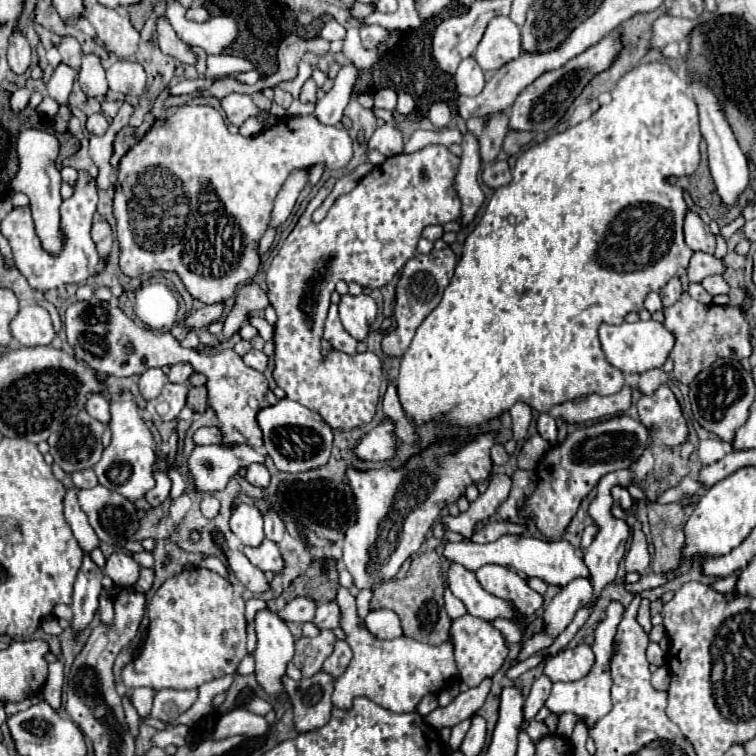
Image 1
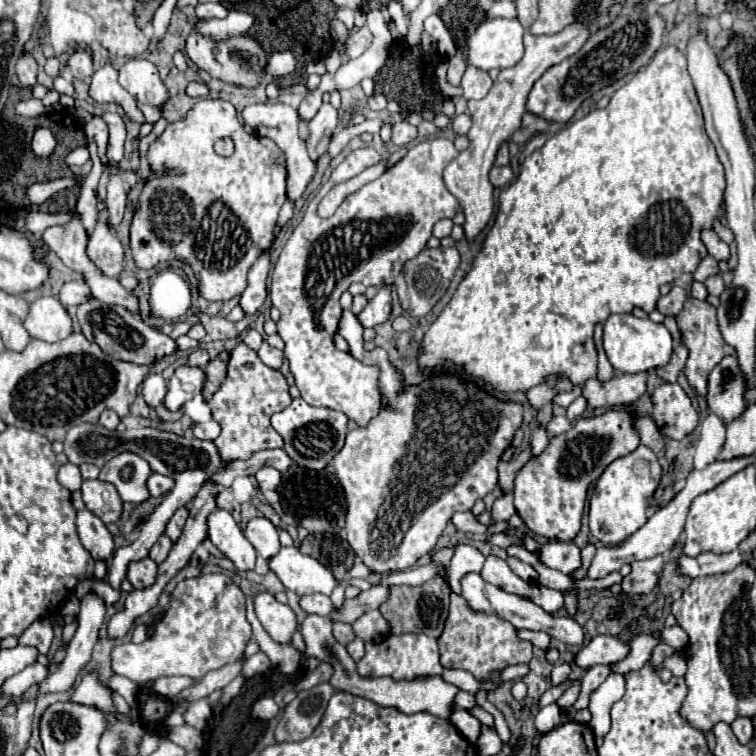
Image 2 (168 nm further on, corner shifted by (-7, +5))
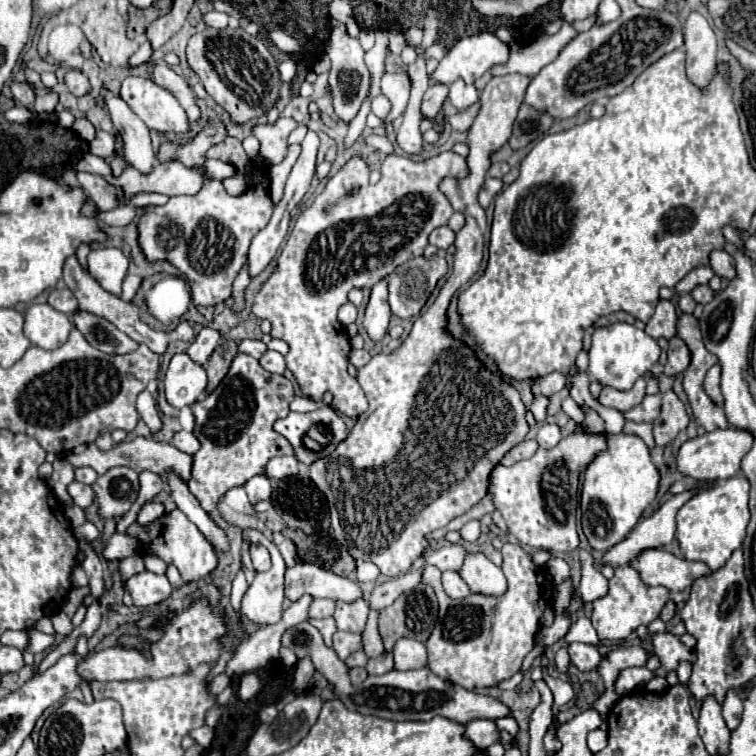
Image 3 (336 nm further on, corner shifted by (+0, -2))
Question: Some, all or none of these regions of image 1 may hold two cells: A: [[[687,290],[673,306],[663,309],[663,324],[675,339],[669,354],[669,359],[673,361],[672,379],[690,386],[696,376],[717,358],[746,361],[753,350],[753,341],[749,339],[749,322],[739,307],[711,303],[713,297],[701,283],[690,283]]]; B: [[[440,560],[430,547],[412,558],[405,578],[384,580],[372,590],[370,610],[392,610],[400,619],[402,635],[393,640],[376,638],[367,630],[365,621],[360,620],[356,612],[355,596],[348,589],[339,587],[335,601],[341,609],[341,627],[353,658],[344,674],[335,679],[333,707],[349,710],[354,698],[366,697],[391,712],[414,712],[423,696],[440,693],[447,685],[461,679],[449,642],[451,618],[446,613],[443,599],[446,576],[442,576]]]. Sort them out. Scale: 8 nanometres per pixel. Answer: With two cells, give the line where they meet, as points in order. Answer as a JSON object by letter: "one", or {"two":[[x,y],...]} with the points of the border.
{"A":{"two":[[687,291],[691,297],[701,303],[711,303]]},"B":{"two":[[402,635],[434,645],[448,641]]}}

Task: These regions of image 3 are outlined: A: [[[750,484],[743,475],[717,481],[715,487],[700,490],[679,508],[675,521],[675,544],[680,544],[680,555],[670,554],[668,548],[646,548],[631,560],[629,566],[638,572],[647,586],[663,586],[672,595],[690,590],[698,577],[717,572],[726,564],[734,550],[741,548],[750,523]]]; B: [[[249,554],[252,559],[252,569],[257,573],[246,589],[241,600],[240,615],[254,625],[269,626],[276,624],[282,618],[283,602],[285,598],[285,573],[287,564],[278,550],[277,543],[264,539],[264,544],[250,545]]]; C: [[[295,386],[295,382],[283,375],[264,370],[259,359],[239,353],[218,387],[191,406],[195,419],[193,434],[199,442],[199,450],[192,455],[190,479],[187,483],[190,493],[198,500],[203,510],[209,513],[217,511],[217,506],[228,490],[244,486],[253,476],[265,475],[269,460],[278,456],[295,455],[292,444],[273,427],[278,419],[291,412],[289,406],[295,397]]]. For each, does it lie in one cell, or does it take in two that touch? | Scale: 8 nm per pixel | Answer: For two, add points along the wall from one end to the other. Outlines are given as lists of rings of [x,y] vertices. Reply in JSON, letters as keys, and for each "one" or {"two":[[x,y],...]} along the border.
{"A":{"two":[[679,555],[687,559],[701,561],[711,571]]},"B":{"two":[[264,544],[269,553],[271,566],[267,570],[257,573]]},"C":"one"}

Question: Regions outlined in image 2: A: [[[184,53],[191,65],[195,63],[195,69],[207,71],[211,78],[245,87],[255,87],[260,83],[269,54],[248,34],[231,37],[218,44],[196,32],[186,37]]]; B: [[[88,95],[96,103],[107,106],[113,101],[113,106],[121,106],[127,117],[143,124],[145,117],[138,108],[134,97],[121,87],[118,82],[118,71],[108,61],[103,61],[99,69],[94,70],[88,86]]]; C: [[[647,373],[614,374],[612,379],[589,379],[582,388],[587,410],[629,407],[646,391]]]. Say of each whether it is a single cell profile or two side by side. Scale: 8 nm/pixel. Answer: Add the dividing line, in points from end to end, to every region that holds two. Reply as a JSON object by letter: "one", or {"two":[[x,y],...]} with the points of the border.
{"A":"one","B":"one","C":"one"}

